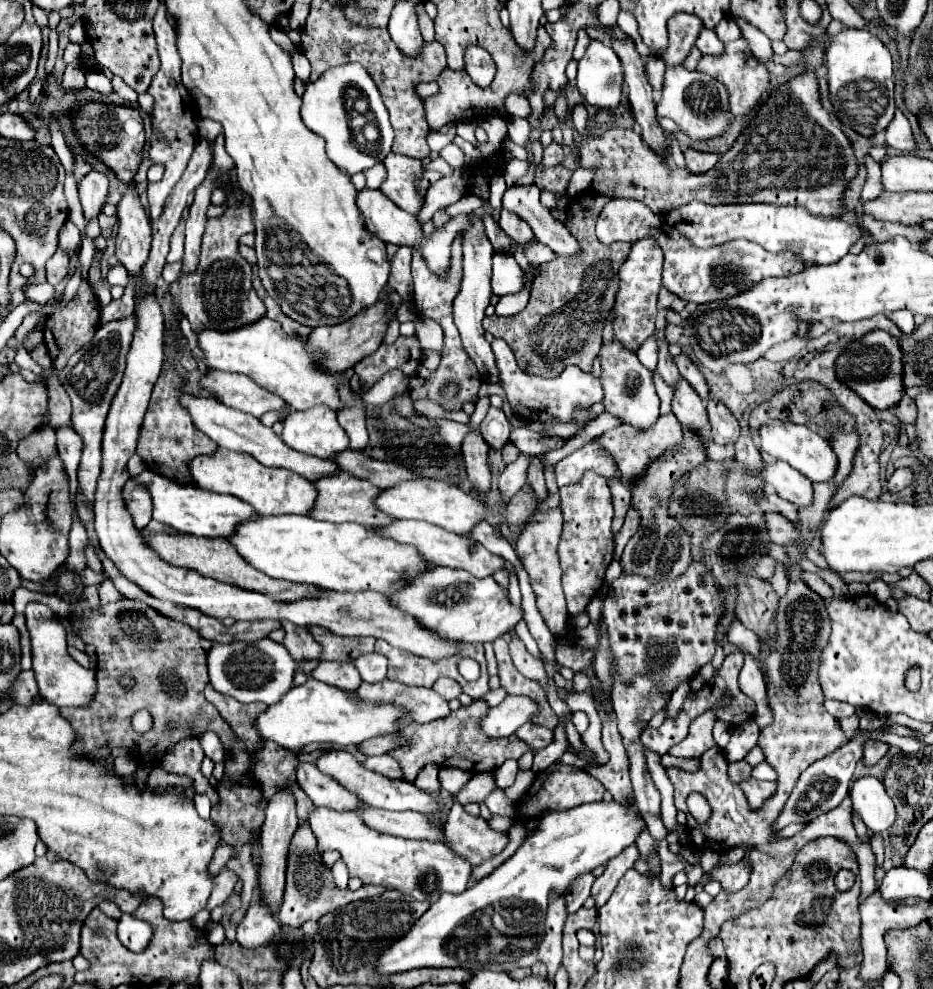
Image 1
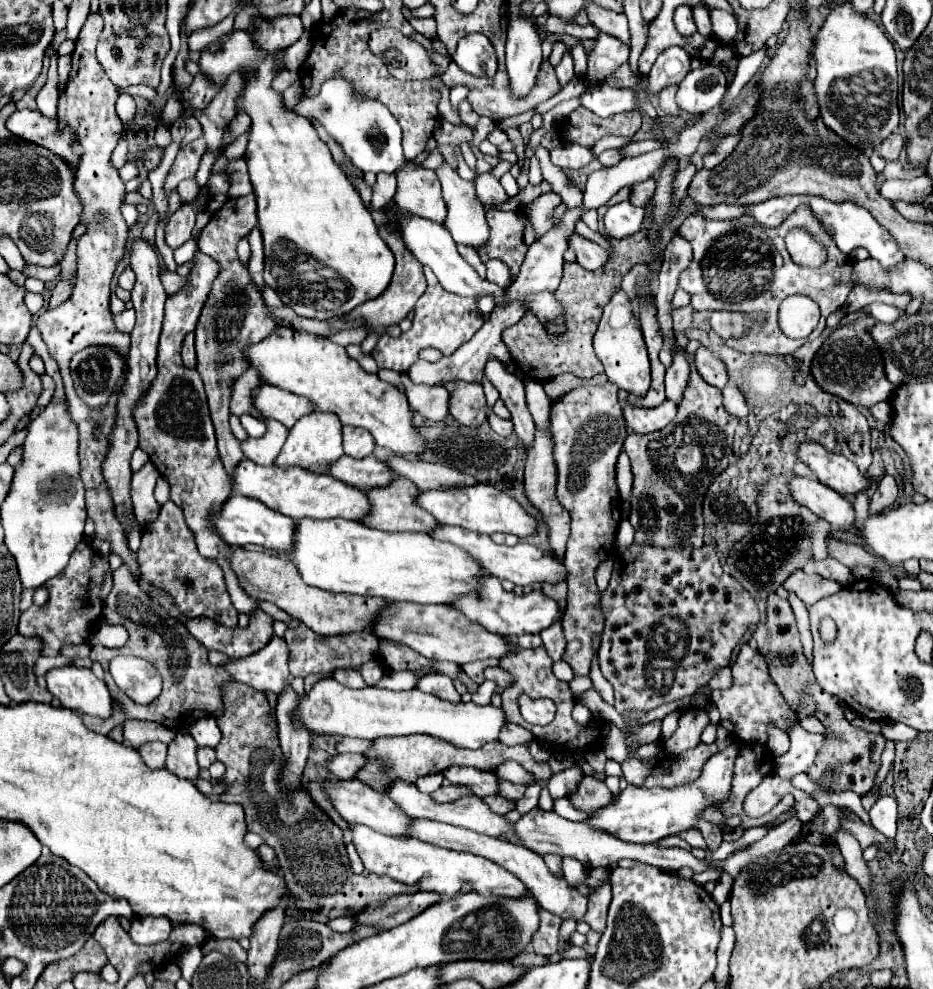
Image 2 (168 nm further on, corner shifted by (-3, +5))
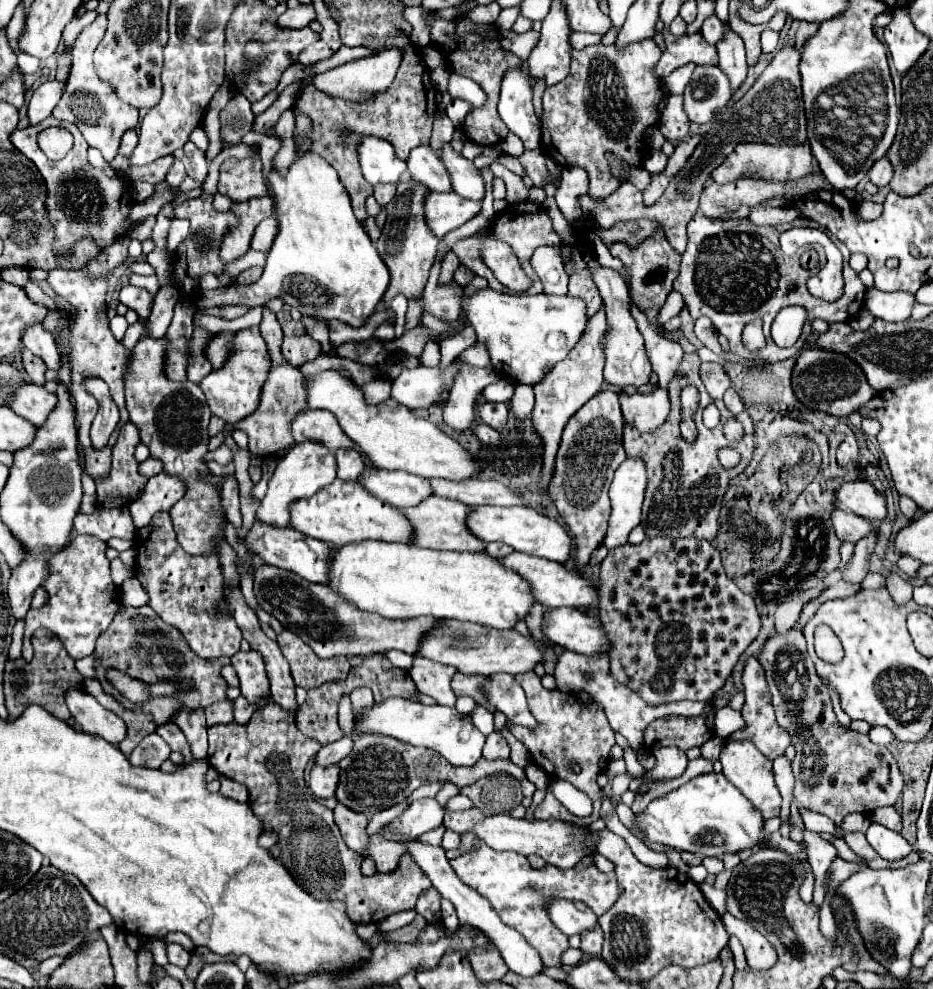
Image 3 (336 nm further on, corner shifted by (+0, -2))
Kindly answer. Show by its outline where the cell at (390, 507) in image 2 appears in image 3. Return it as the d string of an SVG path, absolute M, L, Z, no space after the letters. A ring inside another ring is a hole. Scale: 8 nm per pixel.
M436 495L426 497L422 503L416 507L406 507L402 509L404 517L410 521L414 533L410 543L416 547L430 547L430 549L444 549L444 551L484 551L484 543L476 539L466 527L464 527L464 515L472 507L456 501L448 501Z

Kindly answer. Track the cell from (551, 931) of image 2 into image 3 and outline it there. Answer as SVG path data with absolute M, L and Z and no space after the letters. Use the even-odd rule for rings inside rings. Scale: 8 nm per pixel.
M478 841L476 851L450 859L450 867L462 883L488 899L498 917L506 925L522 933L524 939L528 939L528 943L540 953L542 963L550 967L562 967L560 957L568 949L568 937L548 919L548 913L544 909L544 897L570 897L584 901L598 917L604 915L618 899L616 875L602 873L600 869L596 869L596 865L584 863L584 859L572 869L558 869L554 865L546 865L544 869L536 871L530 867L524 855L512 851L500 853Z

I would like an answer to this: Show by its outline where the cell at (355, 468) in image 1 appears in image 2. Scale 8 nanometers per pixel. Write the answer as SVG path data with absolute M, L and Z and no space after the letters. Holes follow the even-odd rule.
M391 456L387 464L399 476L413 480L421 490L447 490L447 488L465 488L471 484L479 484L473 476L459 472L455 468L449 468L445 464L407 460L401 456Z

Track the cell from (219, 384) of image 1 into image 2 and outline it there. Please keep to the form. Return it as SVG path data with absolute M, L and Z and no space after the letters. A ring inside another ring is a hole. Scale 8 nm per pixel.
M265 384L259 388L259 394L255 396L255 408L263 416L279 420L289 430L301 416L311 414L315 410L315 408L311 408L311 402L307 398L295 396L291 392L275 388L271 384Z

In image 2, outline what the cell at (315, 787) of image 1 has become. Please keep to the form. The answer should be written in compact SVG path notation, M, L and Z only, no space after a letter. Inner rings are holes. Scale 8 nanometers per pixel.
M339 780L339 782L325 782L321 784L325 788L325 792L329 794L333 806L337 808L337 812L349 822L349 824L365 824L371 826L377 832L383 832L385 836L403 836L403 838L411 838L409 828L411 828L411 818L399 808L395 806L395 802L381 792L371 790L367 784L359 782L359 780Z

